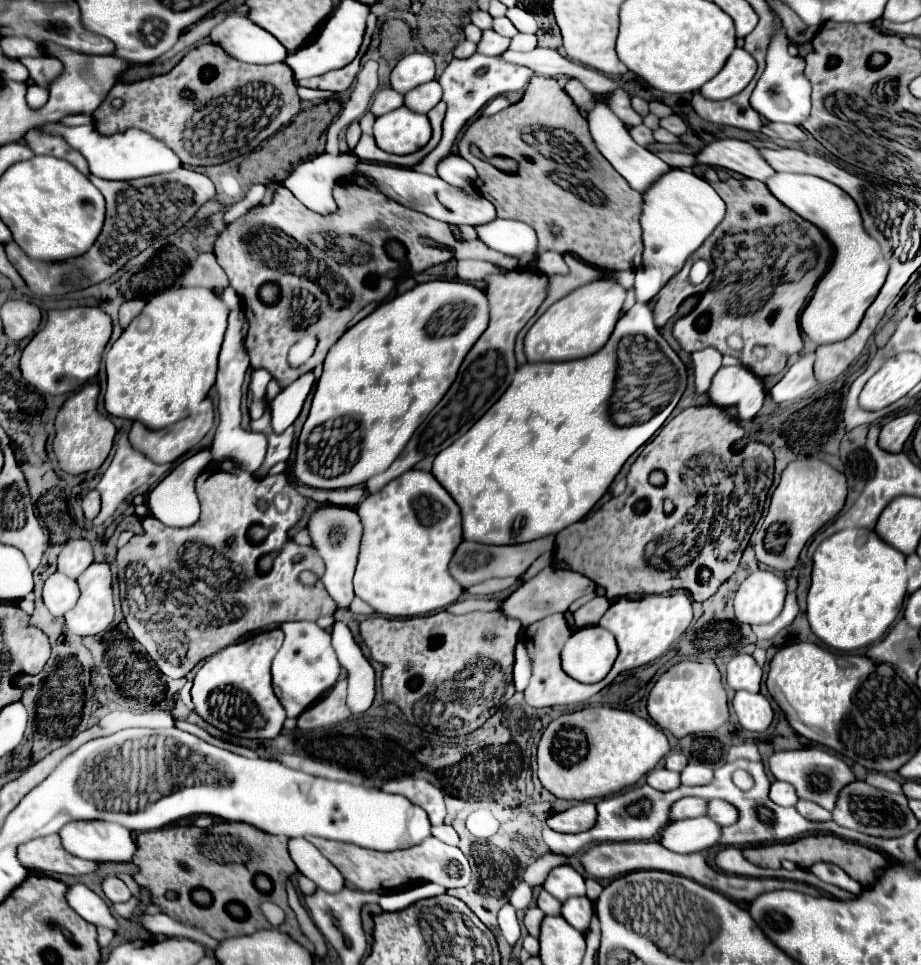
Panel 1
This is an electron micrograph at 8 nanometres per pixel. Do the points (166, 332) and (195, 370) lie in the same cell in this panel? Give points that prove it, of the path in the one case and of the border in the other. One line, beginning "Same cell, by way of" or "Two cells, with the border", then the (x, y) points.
Same cell, by way of (178, 352)

